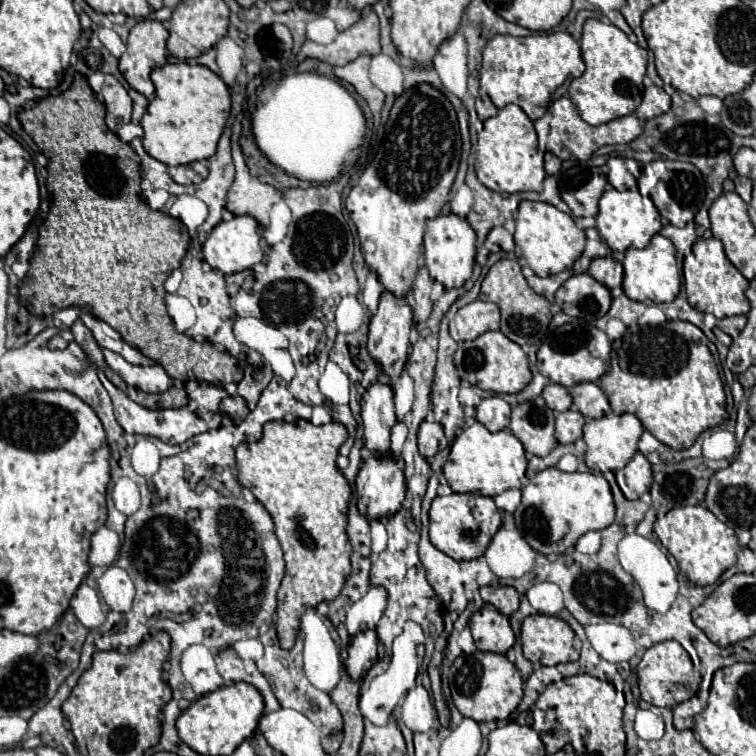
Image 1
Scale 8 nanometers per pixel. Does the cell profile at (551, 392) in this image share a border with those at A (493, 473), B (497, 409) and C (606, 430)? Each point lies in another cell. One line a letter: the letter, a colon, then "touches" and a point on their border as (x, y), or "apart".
A: apart
B: apart
C: apart

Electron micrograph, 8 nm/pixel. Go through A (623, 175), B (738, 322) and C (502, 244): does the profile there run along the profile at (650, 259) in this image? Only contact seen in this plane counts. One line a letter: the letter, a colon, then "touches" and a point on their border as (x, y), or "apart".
A: apart
B: apart
C: apart

